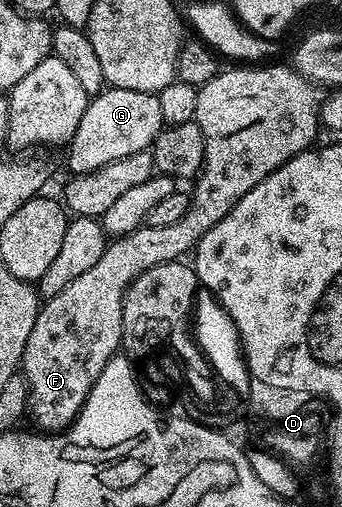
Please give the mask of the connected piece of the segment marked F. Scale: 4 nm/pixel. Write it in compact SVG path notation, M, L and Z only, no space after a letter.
M242 64L234 68L238 70L226 70L226 68L222 68L219 69L215 78L208 80L205 84L198 87L194 123L200 128L200 136L202 137L202 168L199 170L197 179L193 183L193 186L195 185L194 194L192 193L190 203L184 212L184 216L180 216L180 220L176 220L176 224L167 224L165 228L156 228L155 226L143 224L132 232L117 235L117 237L107 245L104 256L100 256L100 260L96 260L96 264L92 264L92 268L88 268L88 272L83 272L81 276L76 276L76 280L72 280L72 284L68 284L68 288L64 288L64 292L60 292L56 296L45 299L44 305L39 309L38 315L36 316L36 324L32 324L32 332L28 332L28 344L24 344L22 365L20 367L21 377L26 379L28 418L31 418L31 420L38 425L35 427L37 427L39 431L61 432L66 430L71 422L74 421L77 414L82 411L83 404L88 400L88 392L96 384L100 372L104 372L106 365L119 353L122 345L122 295L125 294L128 287L134 283L136 276L148 272L148 268L156 268L156 264L177 262L185 259L187 255L197 247L198 241L216 224L220 224L220 220L224 220L224 216L228 216L228 212L232 212L232 208L236 203L239 202L245 194L252 192L252 188L256 188L256 184L260 184L260 180L264 180L272 172L276 172L276 168L280 168L285 162L292 160L292 156L309 150L315 145L314 137L317 136L318 130L320 131L320 111L324 97L323 91L319 89L315 83L309 82L306 77L289 65L286 65L287 67L266 65L270 64Z

